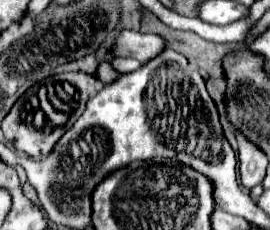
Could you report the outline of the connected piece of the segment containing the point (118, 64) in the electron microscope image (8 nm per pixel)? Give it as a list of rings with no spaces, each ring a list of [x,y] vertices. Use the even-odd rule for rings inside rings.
[[[126,57],[126,59],[114,59],[114,61],[112,61],[112,67],[114,67],[118,73],[132,73],[132,71],[136,71],[136,69],[140,67],[140,63],[138,63],[136,59]]]

